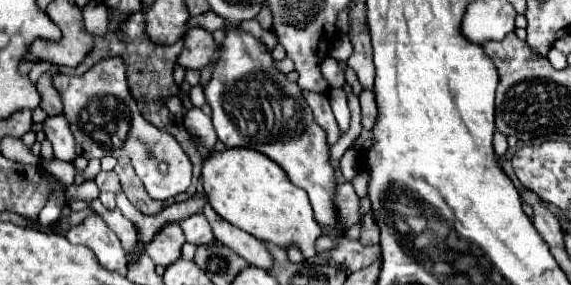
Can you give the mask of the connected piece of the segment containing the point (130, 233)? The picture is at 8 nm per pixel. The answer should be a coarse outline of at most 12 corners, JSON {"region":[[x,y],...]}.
{"region":[[99,199],[93,211],[115,231],[125,251],[133,251],[137,229],[117,209],[107,211]]}

